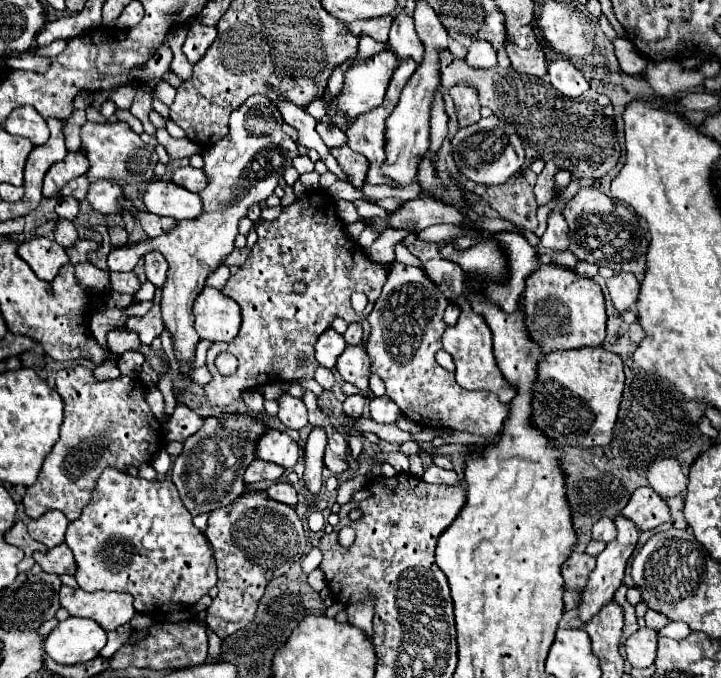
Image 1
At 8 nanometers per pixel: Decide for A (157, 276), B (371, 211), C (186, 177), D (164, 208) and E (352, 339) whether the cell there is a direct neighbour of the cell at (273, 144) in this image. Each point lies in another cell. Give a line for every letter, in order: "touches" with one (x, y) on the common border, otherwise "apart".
A: touches (167, 264)
B: apart
C: touches (206, 180)
D: touches (199, 215)
E: apart

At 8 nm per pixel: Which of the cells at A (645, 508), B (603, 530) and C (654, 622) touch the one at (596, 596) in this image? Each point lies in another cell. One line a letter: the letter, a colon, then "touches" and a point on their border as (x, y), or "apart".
A: touches (631, 521)
B: touches (615, 528)
C: apart

